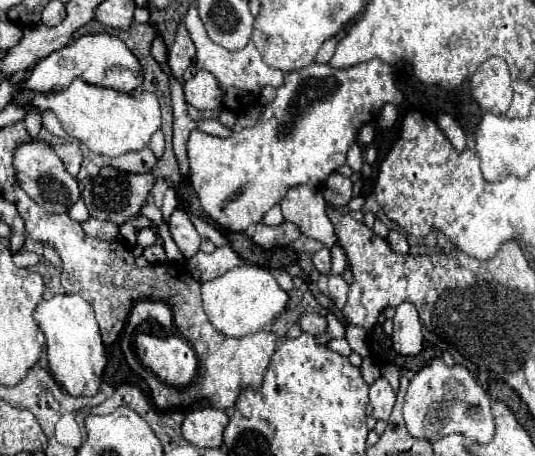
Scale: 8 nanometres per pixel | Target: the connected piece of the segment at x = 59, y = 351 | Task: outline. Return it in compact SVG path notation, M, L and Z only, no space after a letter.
M44 257L44 262L35 267L21 269L29 269L29 271L39 273L45 287L53 287L52 289L56 289L57 294L65 294L53 295L47 301L41 299L41 303L33 311L33 317L47 339L47 361L49 361L51 375L73 397L95 395L99 391L102 375L107 366L106 348L109 345L105 345L101 341L99 325L97 325L91 305L81 295L67 295L65 293L61 285L61 265L55 267L49 261L45 261Z

